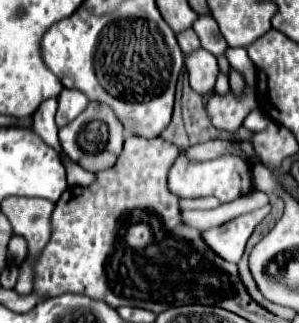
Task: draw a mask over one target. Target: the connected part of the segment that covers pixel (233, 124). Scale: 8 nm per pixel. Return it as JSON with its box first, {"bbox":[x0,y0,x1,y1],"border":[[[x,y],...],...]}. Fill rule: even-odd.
{"bbox":[206,84,257,133],"border":[[[246,84],[240,97],[236,97],[232,91],[226,97],[214,93],[206,105],[206,111],[214,127],[234,133],[254,107],[257,107],[255,87]]]}

